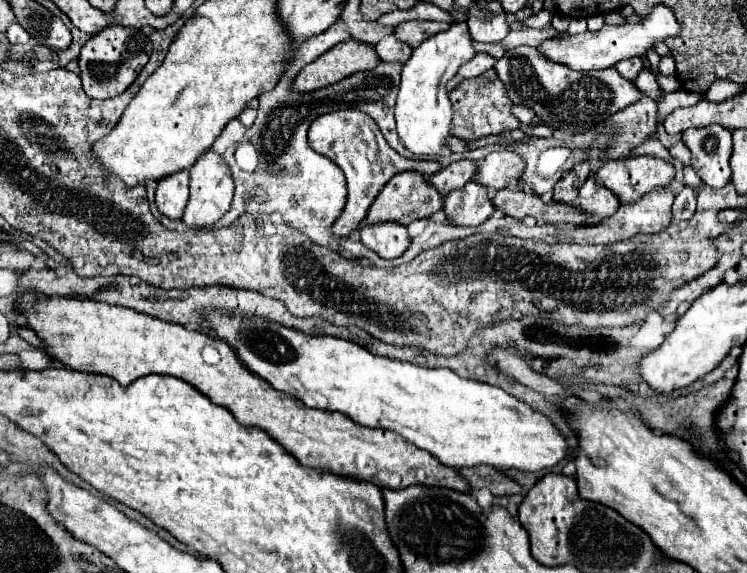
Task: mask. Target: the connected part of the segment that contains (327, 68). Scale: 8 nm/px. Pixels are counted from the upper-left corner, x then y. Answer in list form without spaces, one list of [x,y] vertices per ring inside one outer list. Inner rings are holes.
[[[347,39],[325,51],[313,63],[309,63],[295,79],[295,91],[315,91],[327,85],[337,83],[357,71],[375,69],[379,63],[379,55],[375,53],[375,45]]]

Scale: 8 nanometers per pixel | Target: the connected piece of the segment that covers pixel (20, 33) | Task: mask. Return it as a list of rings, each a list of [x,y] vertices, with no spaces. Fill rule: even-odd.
[[[19,23],[9,25],[9,29],[7,29],[7,39],[9,39],[11,43],[29,43],[29,35],[27,35],[27,31],[25,31]]]

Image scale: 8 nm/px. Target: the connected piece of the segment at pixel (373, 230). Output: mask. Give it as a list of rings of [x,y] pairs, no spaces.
[[[395,221],[365,225],[361,227],[361,243],[373,249],[383,259],[395,259],[407,251],[411,245],[411,237],[407,235],[407,227]]]

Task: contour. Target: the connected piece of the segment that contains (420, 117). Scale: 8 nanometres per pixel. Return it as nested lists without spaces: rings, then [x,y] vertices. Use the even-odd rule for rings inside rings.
[[[453,23],[447,31],[441,31],[425,39],[417,49],[413,49],[411,59],[405,63],[401,73],[401,85],[395,105],[395,121],[401,143],[417,155],[441,155],[445,149],[445,139],[451,135],[451,103],[445,89],[447,81],[453,79],[463,63],[475,57],[473,39],[469,35],[467,23]]]

